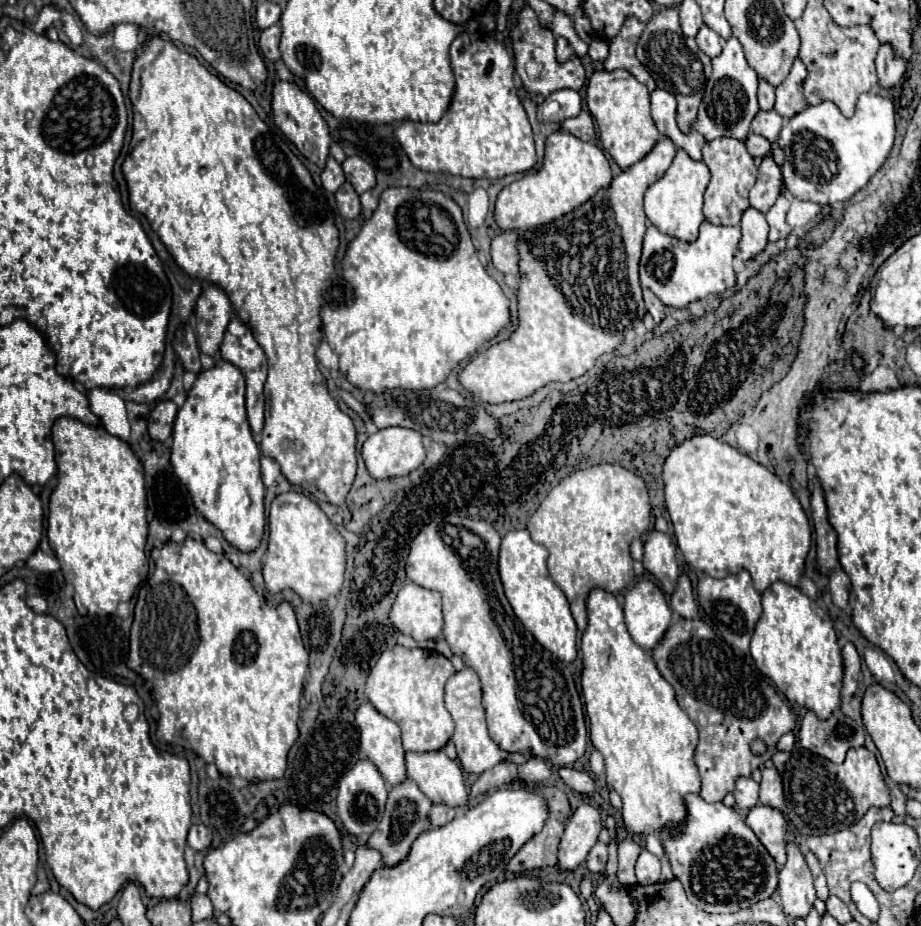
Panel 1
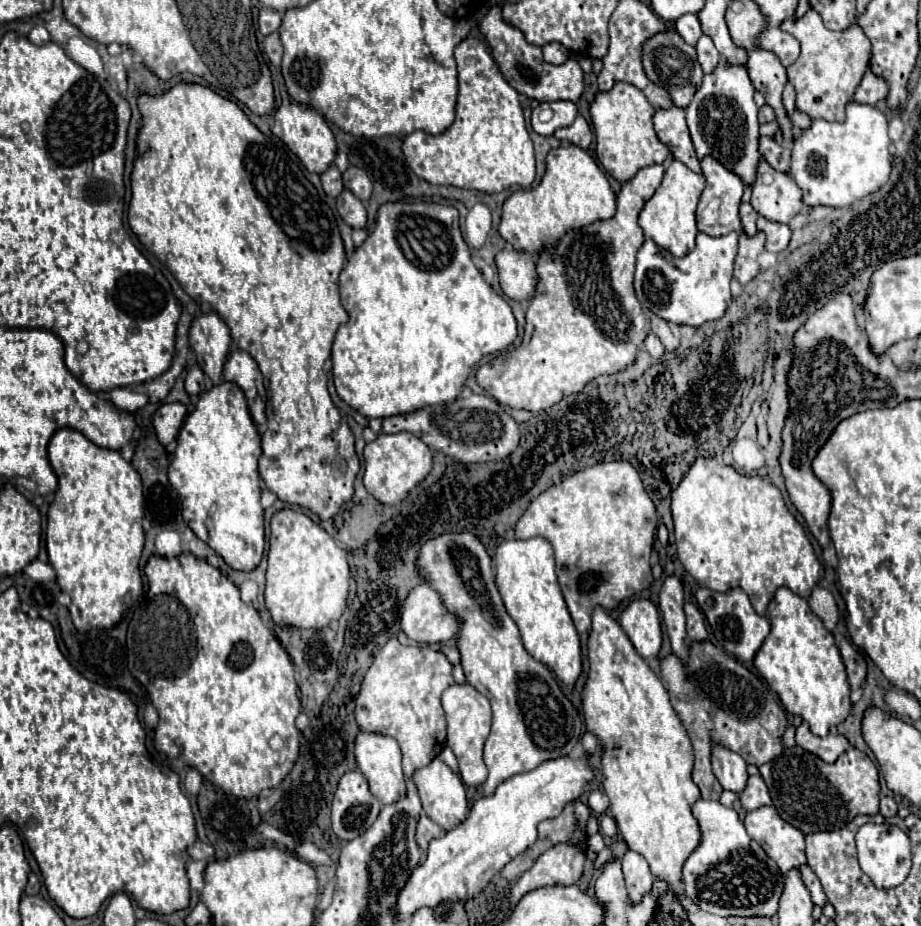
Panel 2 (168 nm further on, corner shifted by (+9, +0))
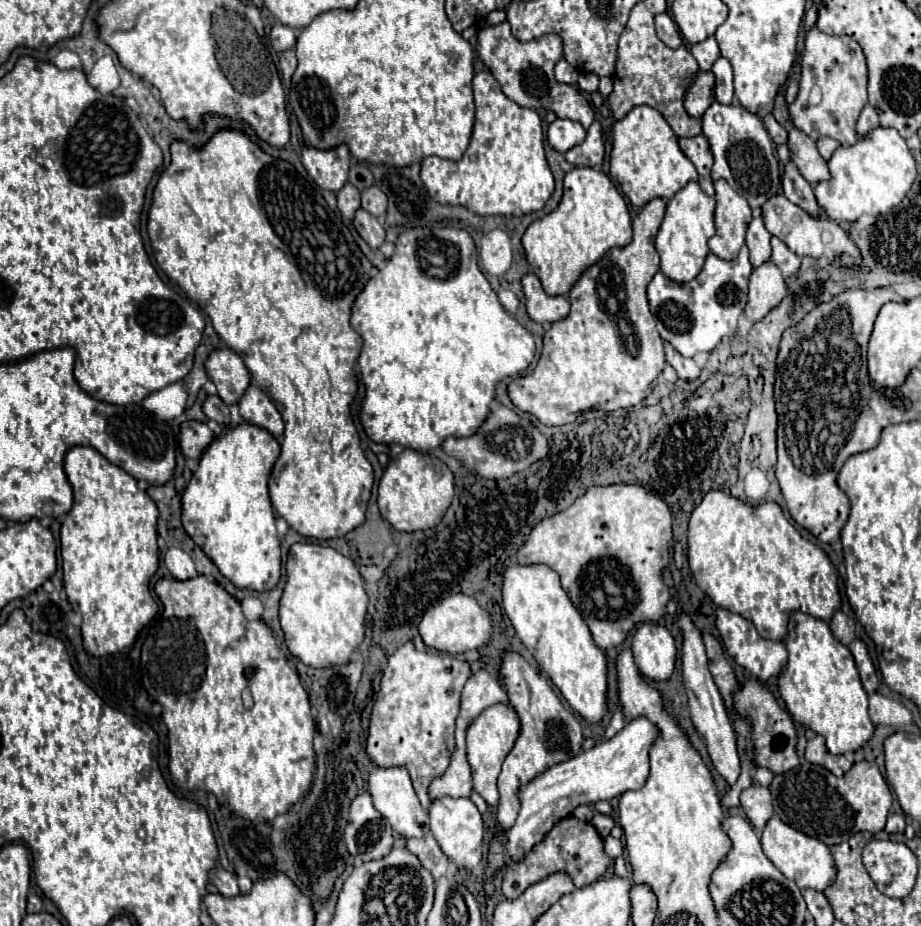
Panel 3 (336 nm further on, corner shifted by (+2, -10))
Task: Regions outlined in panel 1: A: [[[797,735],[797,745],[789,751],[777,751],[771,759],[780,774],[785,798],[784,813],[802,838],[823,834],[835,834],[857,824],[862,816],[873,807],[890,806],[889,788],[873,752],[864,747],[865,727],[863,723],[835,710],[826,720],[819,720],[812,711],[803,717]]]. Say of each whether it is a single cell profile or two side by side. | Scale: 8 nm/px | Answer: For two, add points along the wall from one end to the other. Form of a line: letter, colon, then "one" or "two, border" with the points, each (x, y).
A: two, border (798, 745), (835, 763), (842, 761), (851, 747), (863, 747)

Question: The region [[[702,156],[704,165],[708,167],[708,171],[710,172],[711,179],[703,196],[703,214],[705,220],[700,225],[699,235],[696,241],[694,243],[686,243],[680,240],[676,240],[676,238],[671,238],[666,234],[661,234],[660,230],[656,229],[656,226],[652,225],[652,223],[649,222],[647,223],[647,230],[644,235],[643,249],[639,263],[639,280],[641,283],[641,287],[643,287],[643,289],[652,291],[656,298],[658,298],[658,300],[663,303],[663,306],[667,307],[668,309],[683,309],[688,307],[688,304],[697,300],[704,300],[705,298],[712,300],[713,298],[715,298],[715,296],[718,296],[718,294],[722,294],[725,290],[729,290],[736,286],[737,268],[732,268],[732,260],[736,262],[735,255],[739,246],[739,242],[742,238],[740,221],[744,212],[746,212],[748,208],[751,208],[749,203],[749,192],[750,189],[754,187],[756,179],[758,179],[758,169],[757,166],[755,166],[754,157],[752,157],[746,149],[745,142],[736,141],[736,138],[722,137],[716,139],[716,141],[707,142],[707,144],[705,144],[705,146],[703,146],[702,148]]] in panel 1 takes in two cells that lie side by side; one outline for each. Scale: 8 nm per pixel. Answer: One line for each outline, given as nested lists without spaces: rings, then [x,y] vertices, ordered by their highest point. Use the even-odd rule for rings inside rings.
[[[722,137],[707,142],[702,148],[704,165],[708,167],[711,179],[703,196],[703,214],[715,226],[739,226],[742,215],[750,207],[749,192],[756,179],[758,169],[754,157],[746,149],[745,142],[736,138]]]
[[[705,219],[696,241],[686,243],[661,234],[656,226],[648,222],[639,263],[641,287],[652,291],[668,309],[683,309],[705,298],[712,300],[736,286],[737,268],[732,268],[732,260],[736,262],[741,238],[741,225],[715,226]]]

